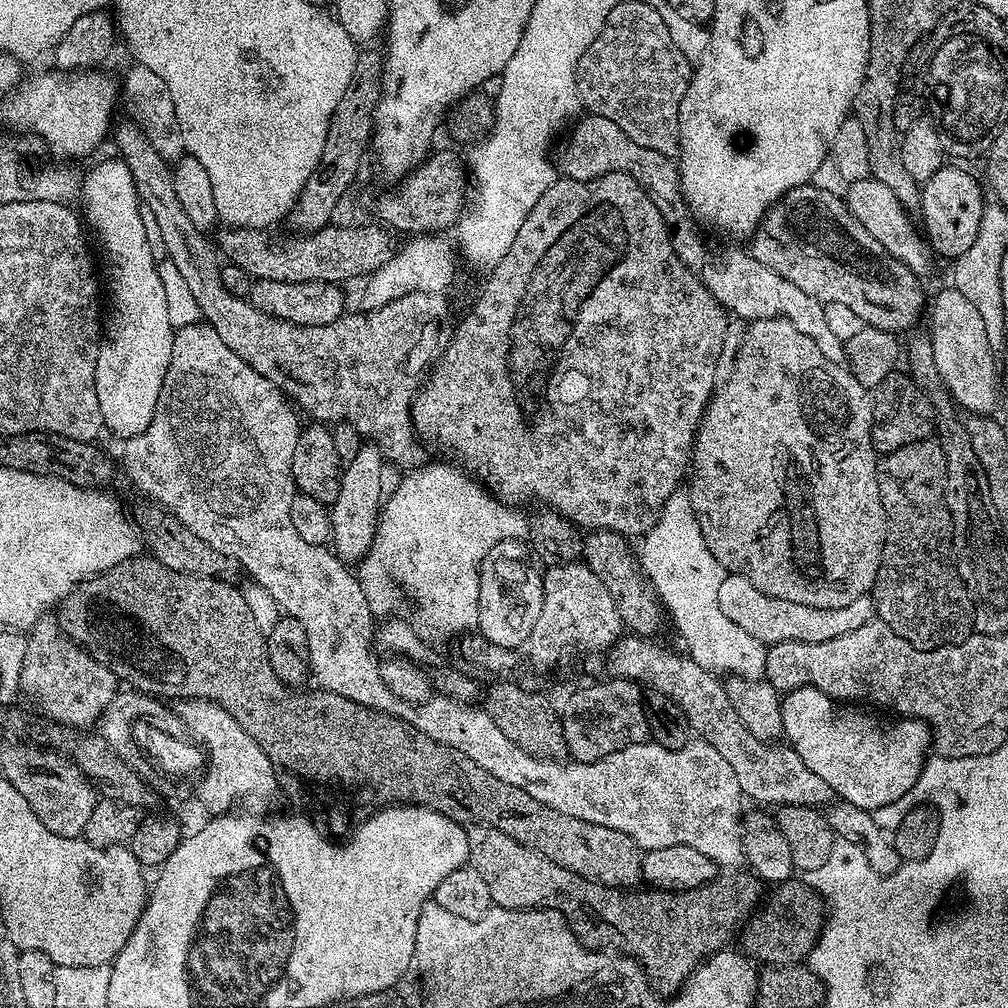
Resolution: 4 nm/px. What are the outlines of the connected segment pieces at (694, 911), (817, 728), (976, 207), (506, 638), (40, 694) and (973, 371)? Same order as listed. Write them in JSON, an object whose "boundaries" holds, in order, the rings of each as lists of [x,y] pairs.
{"boundaries":[[[[474,824],[467,834],[470,867],[482,874],[495,907],[549,908],[564,915],[572,933],[587,948],[613,948],[637,960],[660,994],[679,992],[705,958],[731,945],[732,935],[747,925],[762,903],[761,881],[752,874],[720,874],[706,886],[685,892],[607,888],[574,874],[574,870],[554,866],[550,858],[514,842],[502,830]]],[[[799,688],[783,693],[782,706],[783,739],[787,741],[798,758],[826,782],[826,786],[843,803],[853,804],[869,810],[887,806],[896,802],[902,794],[915,788],[924,769],[924,761],[929,759],[932,748],[932,730],[922,720],[911,718],[891,718],[883,720],[880,716],[871,716],[860,706],[838,706],[822,690],[817,688]]],[[[945,166],[940,168],[938,174],[934,174],[934,178],[923,181],[920,190],[918,216],[924,219],[922,232],[928,241],[928,247],[932,249],[937,257],[949,256],[949,258],[955,258],[966,254],[966,250],[970,250],[970,246],[974,243],[974,238],[978,238],[978,222],[982,222],[986,197],[984,197],[983,190],[980,189],[979,182],[964,168],[967,167]]],[[[503,540],[480,563],[479,635],[503,648],[516,650],[519,644],[527,645],[534,622],[538,622],[538,614],[542,614],[543,597],[544,577],[541,569],[530,559],[529,545],[524,540]]],[[[45,614],[38,618],[38,622],[27,633],[28,645],[22,661],[20,672],[20,692],[32,699],[39,715],[45,720],[57,720],[66,728],[88,730],[103,717],[118,691],[116,676],[104,664],[99,664],[91,654],[74,641],[69,640],[60,630],[60,621],[55,615]]],[[[945,286],[933,300],[931,297],[926,324],[927,320],[932,327],[930,335],[934,346],[934,366],[940,375],[940,383],[948,389],[948,395],[963,411],[965,408],[965,413],[995,413],[998,356],[990,350],[986,326],[982,323],[982,314],[978,314],[974,302],[965,298],[957,288]]]]}

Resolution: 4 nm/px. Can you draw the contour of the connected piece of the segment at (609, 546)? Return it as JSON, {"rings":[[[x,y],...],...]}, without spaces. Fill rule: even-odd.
{"rings":[[[589,531],[584,541],[582,560],[590,570],[594,570],[594,574],[598,574],[602,586],[610,590],[610,598],[614,598],[614,606],[618,606],[625,629],[637,636],[652,638],[657,635],[655,632],[663,626],[664,620],[666,624],[666,612],[640,567],[637,553],[628,544],[631,543],[617,532]]]}

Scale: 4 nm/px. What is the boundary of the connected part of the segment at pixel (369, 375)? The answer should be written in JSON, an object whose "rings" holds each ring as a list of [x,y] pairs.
{"rings":[[[127,118],[121,120],[121,124],[119,121],[114,128],[116,148],[120,151],[117,152],[119,159],[124,160],[126,166],[130,166],[130,174],[134,178],[141,205],[150,213],[154,228],[156,223],[156,228],[160,231],[160,240],[164,243],[163,255],[172,260],[182,274],[186,288],[194,294],[200,315],[208,327],[216,331],[218,338],[222,338],[222,342],[226,342],[226,346],[230,346],[230,350],[234,350],[234,354],[238,354],[242,362],[258,370],[262,378],[270,378],[270,382],[281,388],[285,396],[295,401],[301,409],[304,407],[312,415],[313,421],[343,422],[354,426],[361,438],[367,438],[380,449],[380,455],[389,465],[397,464],[404,468],[400,470],[421,467],[426,460],[426,448],[418,439],[412,425],[411,405],[426,373],[444,353],[446,338],[451,337],[454,331],[454,319],[452,320],[446,298],[448,296],[444,292],[406,294],[405,297],[396,298],[394,302],[388,302],[378,309],[349,311],[326,326],[298,326],[258,310],[251,299],[230,294],[230,290],[222,286],[221,257],[213,241],[211,244],[204,237],[207,235],[201,228],[190,222],[186,210],[182,210],[182,202],[178,202],[178,193],[174,191],[173,165],[164,160],[162,154],[154,150],[154,146],[150,146],[150,138],[142,134],[138,125]]]}

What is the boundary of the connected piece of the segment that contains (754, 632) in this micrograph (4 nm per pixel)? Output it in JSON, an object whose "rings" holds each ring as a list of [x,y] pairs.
{"rings":[[[731,574],[726,576],[722,586],[719,587],[718,604],[731,622],[746,630],[746,634],[758,638],[766,646],[787,640],[826,642],[842,634],[850,634],[850,630],[858,630],[858,626],[866,626],[866,622],[870,622],[876,616],[876,606],[872,602],[871,595],[854,598],[850,606],[837,608],[802,606],[802,602],[786,602],[782,598],[762,594],[762,590],[754,586],[754,582]]]}

